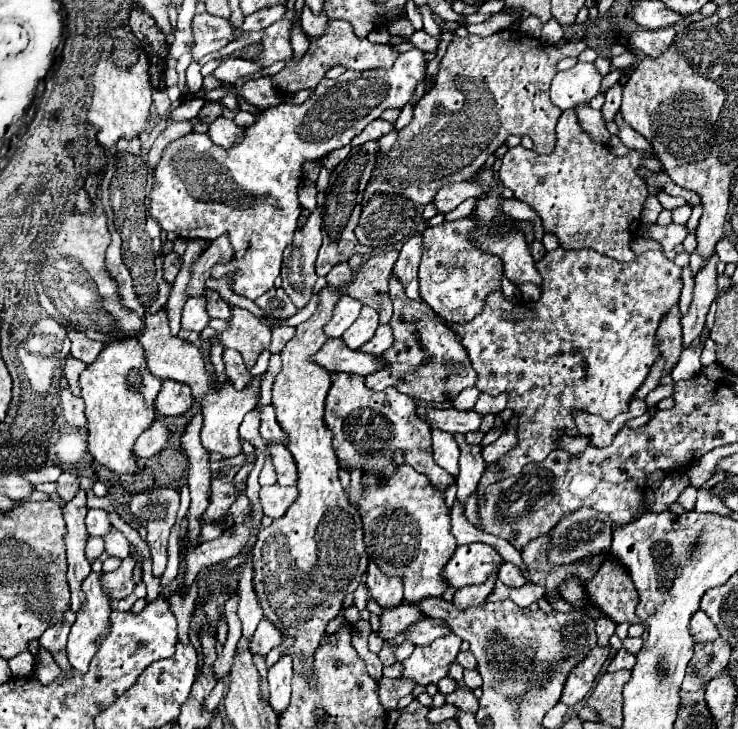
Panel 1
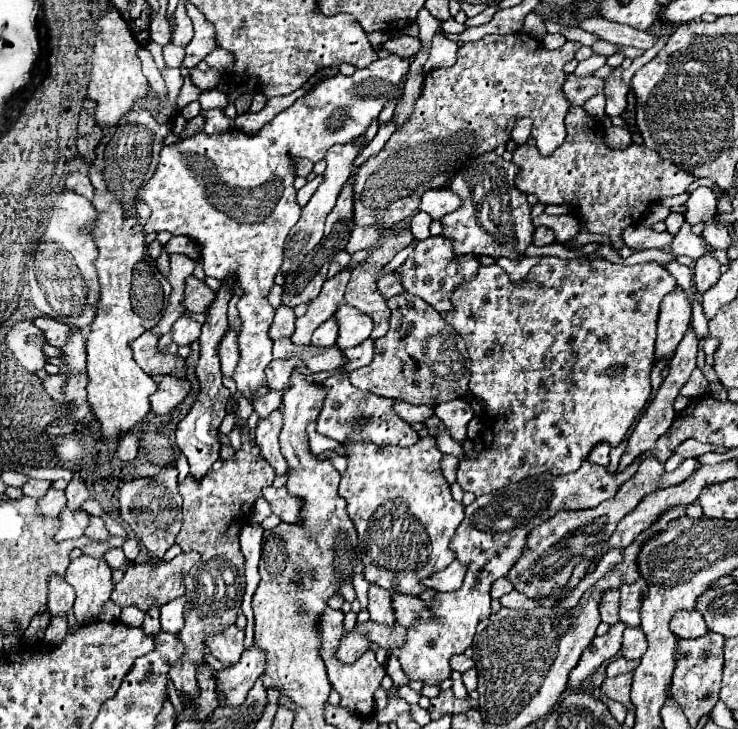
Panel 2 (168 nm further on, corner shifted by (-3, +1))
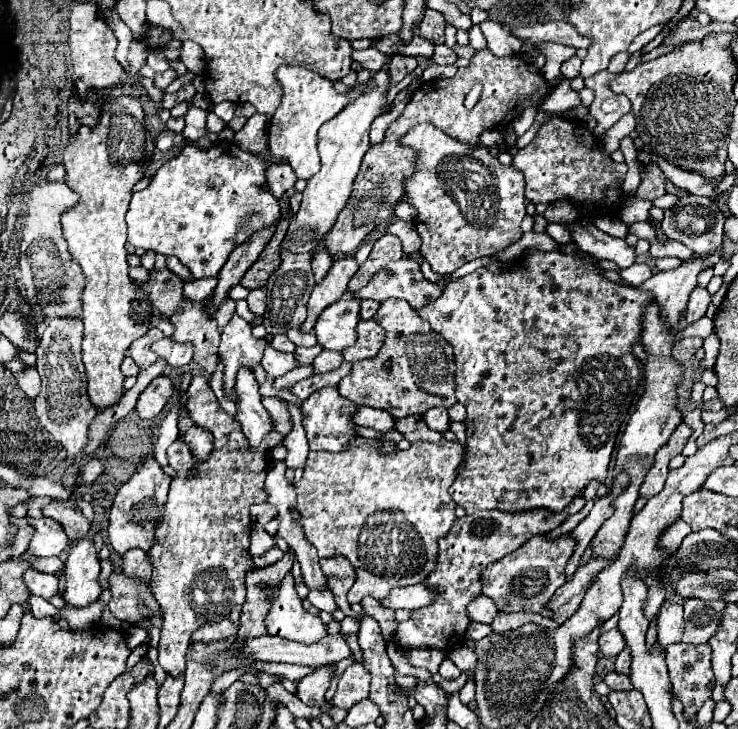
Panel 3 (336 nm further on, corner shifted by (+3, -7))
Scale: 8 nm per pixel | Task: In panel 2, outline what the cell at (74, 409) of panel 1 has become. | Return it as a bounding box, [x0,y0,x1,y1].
[43,373,67,403]

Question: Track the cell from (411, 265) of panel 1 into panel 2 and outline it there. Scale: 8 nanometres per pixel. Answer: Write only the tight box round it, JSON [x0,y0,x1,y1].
[379,271,403,299]

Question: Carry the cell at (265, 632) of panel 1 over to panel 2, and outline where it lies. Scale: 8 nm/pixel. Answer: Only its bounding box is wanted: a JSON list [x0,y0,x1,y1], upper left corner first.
[219,643,265,705]

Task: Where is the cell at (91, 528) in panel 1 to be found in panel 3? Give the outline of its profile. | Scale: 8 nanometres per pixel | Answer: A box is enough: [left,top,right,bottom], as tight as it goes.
[29,517,69,557]

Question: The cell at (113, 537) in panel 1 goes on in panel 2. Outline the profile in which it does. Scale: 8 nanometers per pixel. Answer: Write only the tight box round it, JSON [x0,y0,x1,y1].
[85,517,111,541]

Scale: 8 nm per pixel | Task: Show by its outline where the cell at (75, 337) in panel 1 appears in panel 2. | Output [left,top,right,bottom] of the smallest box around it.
[33,317,71,347]

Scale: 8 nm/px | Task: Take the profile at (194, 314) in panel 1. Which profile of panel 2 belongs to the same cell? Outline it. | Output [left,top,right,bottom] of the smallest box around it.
[173,315,201,345]

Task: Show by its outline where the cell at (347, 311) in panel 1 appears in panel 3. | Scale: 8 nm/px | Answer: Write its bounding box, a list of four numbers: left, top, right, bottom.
[295,345,321,365]

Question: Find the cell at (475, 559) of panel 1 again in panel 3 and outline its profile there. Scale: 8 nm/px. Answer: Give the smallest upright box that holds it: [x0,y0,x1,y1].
[381,583,433,611]

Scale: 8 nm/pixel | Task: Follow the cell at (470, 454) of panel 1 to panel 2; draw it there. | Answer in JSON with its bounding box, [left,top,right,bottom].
[435,399,473,445]

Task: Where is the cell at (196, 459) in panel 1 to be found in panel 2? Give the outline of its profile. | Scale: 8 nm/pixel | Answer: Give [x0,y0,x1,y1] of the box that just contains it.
[177,279,233,479]

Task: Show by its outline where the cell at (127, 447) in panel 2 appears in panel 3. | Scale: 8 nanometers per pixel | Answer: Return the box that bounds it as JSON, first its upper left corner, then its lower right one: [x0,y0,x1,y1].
[81,459,103,483]

